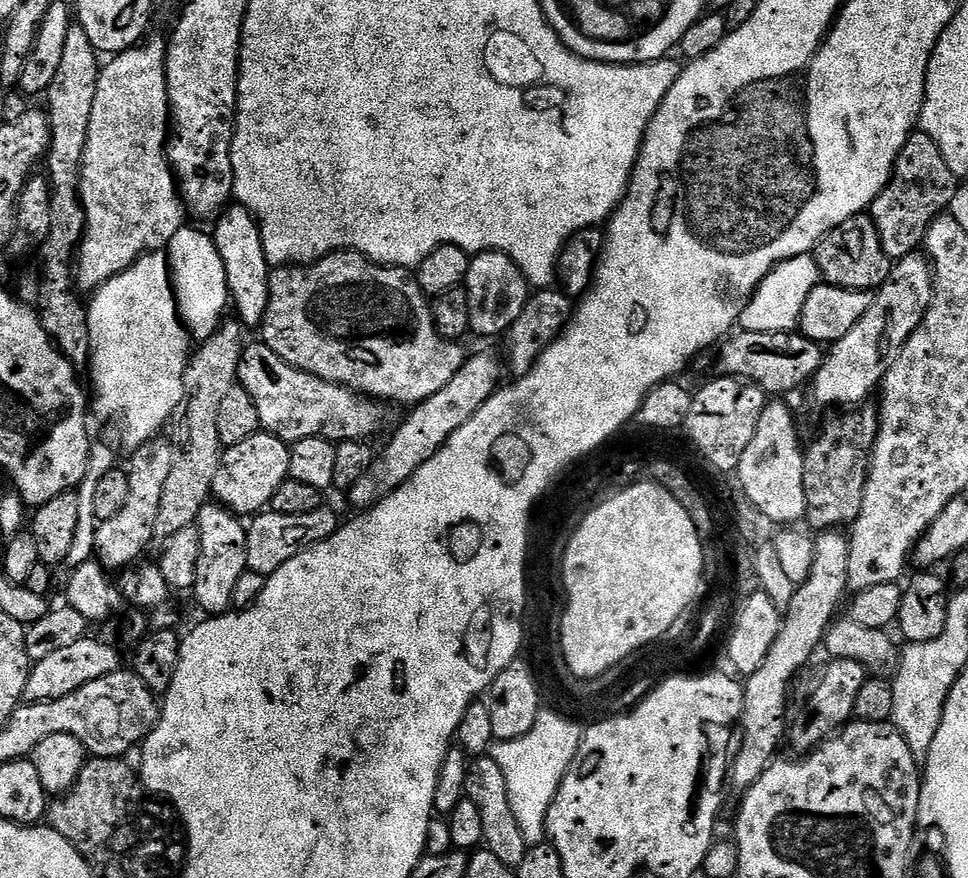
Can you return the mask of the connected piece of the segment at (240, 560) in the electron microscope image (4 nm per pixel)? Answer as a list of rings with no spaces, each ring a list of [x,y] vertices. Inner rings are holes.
[[[210,502],[200,511],[195,525],[200,535],[200,554],[198,556],[198,574],[191,588],[196,595],[200,608],[209,617],[225,615],[232,608],[234,586],[238,578],[248,571],[246,558],[246,538],[248,530],[245,521],[219,502]]]

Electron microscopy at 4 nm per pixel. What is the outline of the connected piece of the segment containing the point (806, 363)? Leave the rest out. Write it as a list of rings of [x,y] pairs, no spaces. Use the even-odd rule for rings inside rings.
[[[743,330],[729,335],[719,345],[720,357],[716,364],[725,376],[735,376],[757,384],[766,394],[784,398],[787,392],[809,383],[817,370],[824,364],[825,349],[815,340],[806,338],[798,330],[780,333],[752,333]]]

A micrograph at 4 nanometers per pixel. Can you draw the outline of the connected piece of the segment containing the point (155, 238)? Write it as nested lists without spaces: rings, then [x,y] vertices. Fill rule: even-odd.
[[[145,39],[136,45],[135,48],[127,48],[124,52],[115,53],[112,60],[103,65],[98,78],[98,90],[94,90],[94,110],[90,114],[90,134],[86,134],[86,154],[82,154],[82,174],[80,175],[80,201],[86,214],[86,226],[84,237],[76,253],[76,287],[81,293],[92,294],[96,289],[101,288],[110,278],[122,274],[135,264],[142,256],[150,252],[159,252],[167,249],[170,238],[178,234],[178,230],[185,227],[186,209],[183,200],[180,198],[180,189],[176,183],[176,175],[172,173],[172,166],[168,163],[166,145],[170,131],[170,109],[168,107],[168,83],[166,82],[166,58],[168,50],[163,39]]]

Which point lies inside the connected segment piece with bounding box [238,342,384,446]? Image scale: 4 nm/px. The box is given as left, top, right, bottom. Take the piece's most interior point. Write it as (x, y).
(292, 404)

